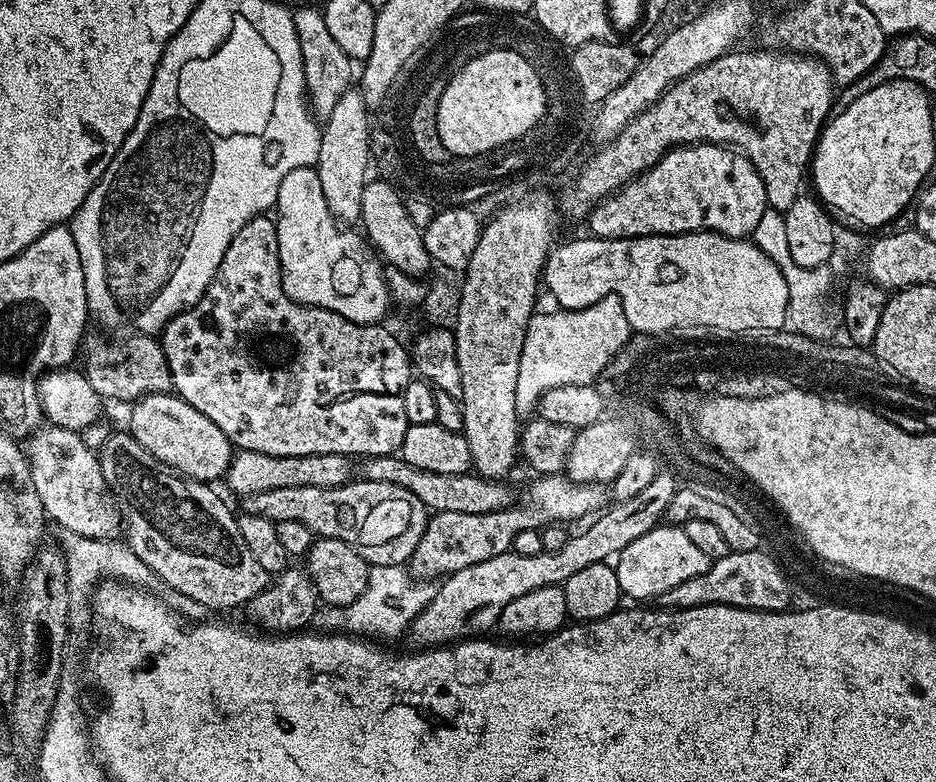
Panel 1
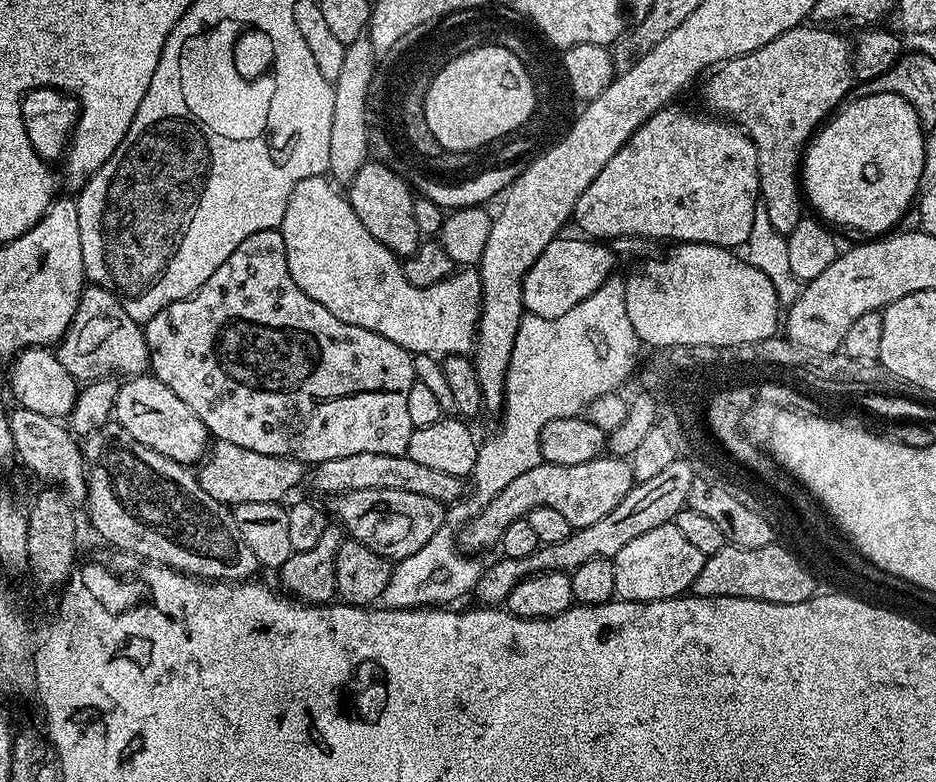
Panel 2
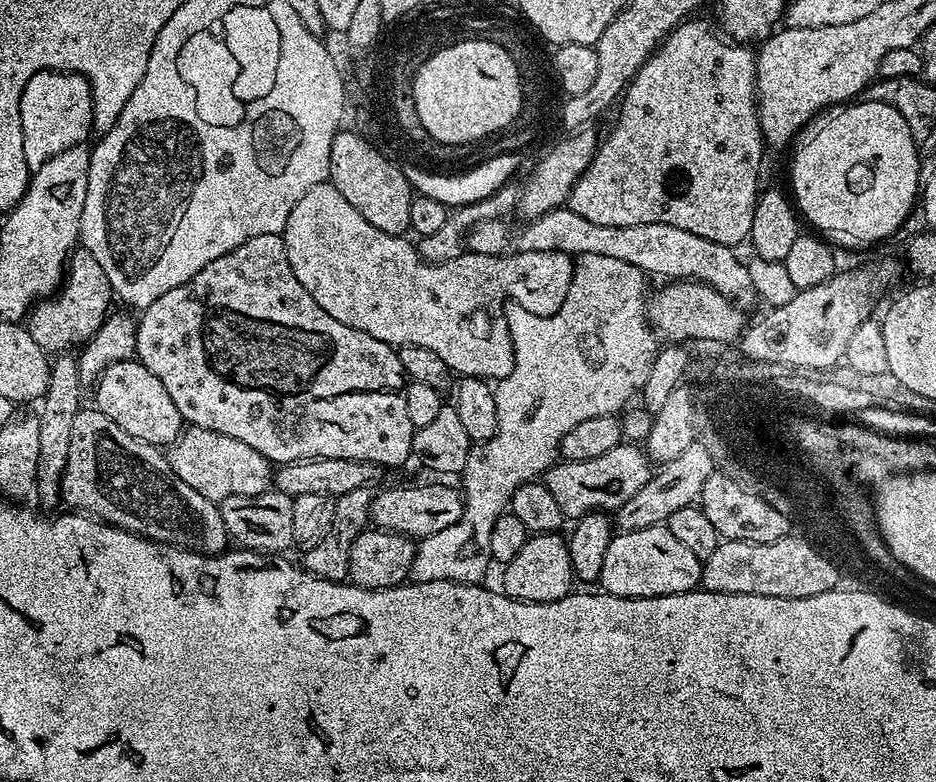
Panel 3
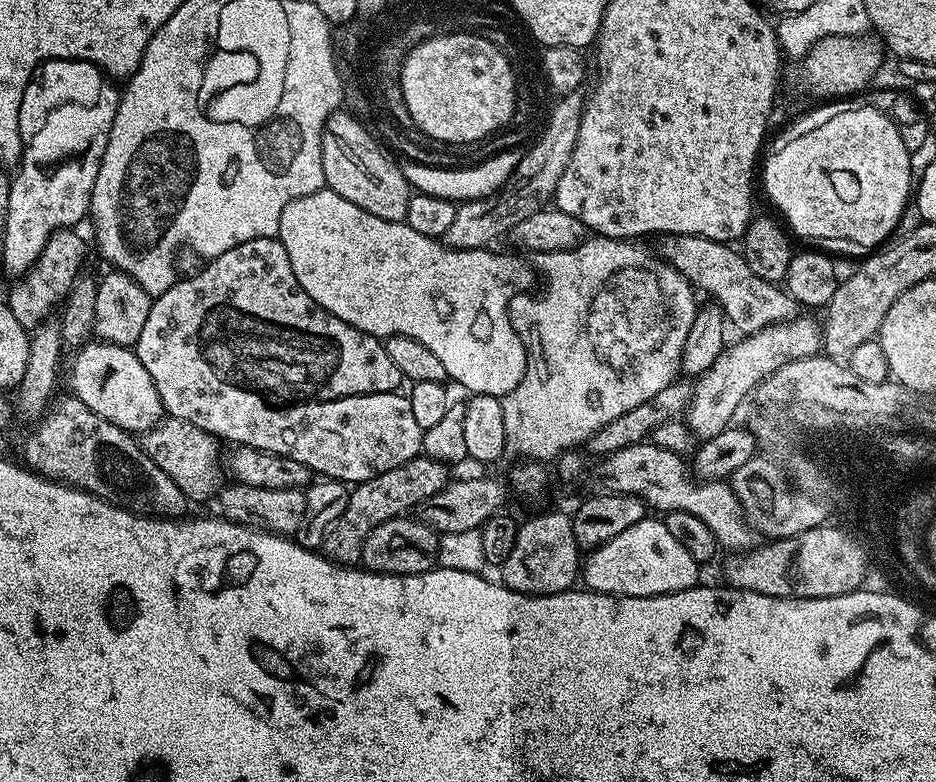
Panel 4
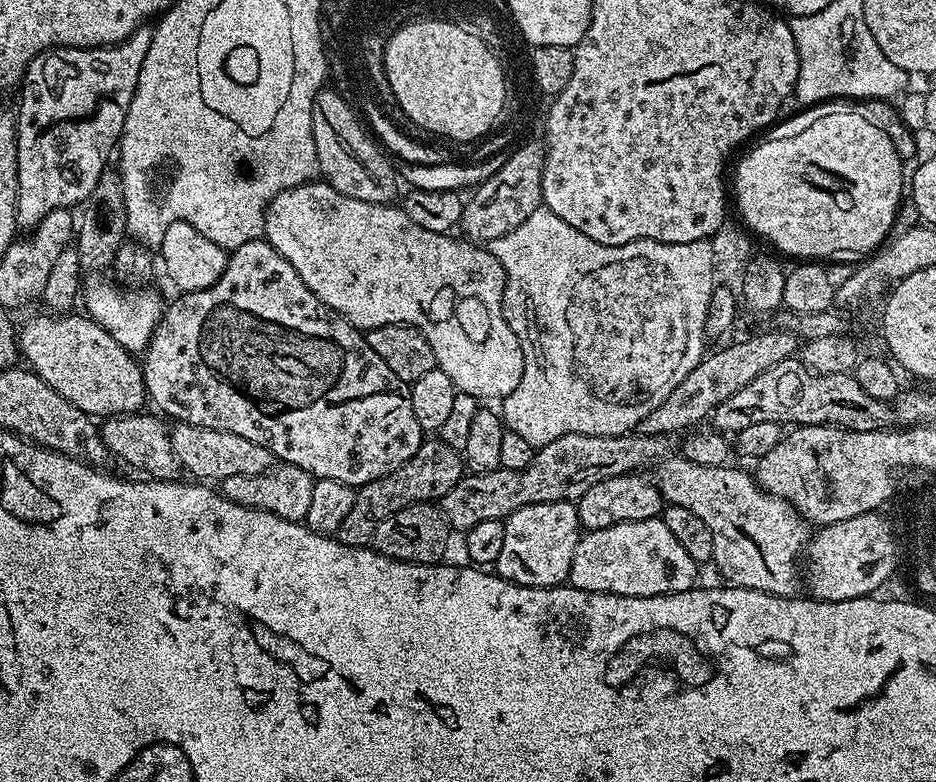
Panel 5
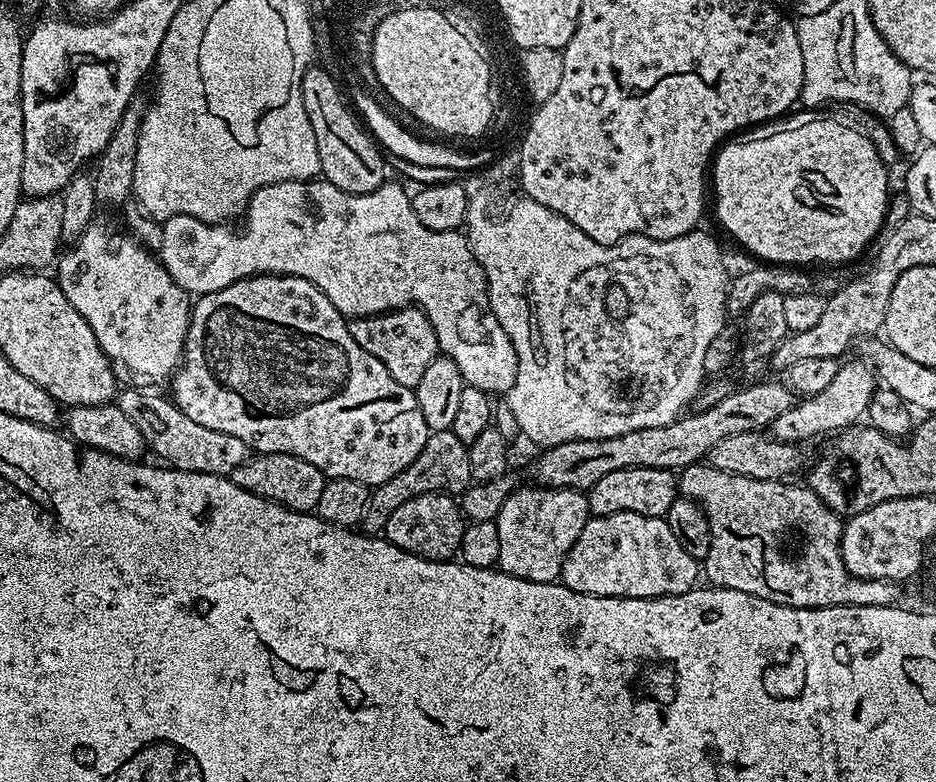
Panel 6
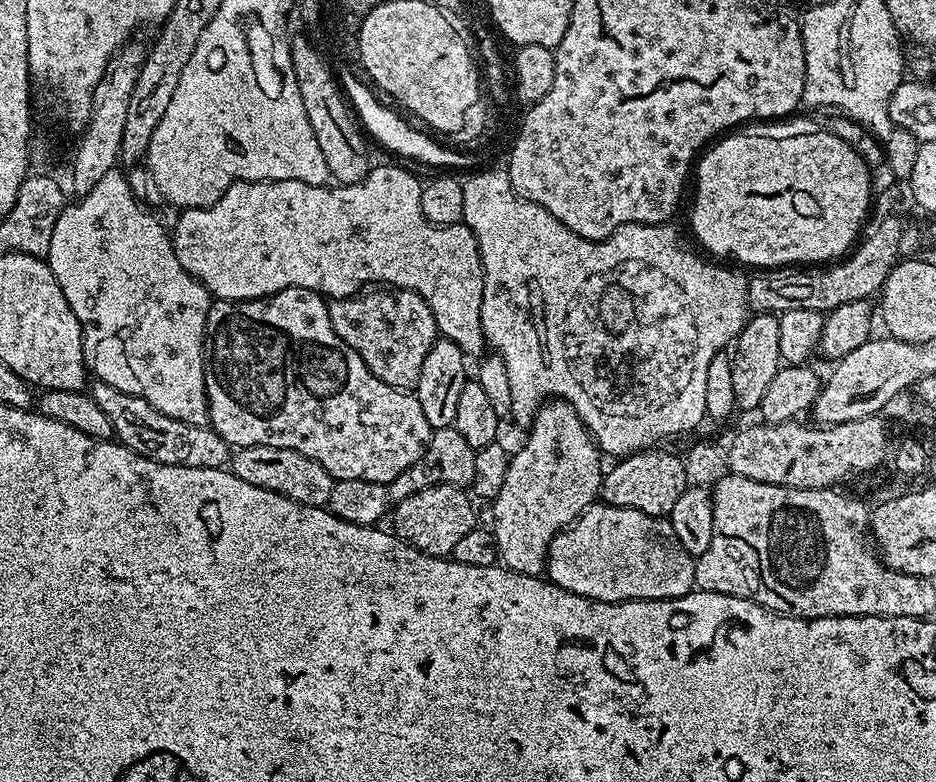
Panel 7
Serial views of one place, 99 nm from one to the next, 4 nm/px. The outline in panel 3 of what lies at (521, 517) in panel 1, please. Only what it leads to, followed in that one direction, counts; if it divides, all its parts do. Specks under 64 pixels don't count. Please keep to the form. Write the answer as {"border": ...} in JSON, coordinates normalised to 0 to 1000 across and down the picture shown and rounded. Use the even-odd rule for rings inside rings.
{"border":[[[665,565],[656,570],[656,575],[647,575],[647,581],[639,581],[639,586],[591,593],[583,605],[583,618],[588,632],[596,637],[596,647],[600,647],[604,661],[619,662],[632,655],[662,650],[673,642],[673,637],[677,637],[677,632],[682,632],[698,607],[699,598],[689,574],[683,566]]]}

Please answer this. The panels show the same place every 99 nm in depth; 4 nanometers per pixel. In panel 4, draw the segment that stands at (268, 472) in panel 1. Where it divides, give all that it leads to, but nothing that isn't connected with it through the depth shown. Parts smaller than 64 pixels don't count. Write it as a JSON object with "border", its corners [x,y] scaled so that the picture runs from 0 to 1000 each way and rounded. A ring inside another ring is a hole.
{"border":[[[179,532],[166,542],[159,552],[153,554],[152,572],[154,578],[194,627],[202,641],[222,639],[232,633],[236,623],[235,598],[237,604],[236,564],[225,558],[220,550],[207,545],[207,540],[199,540],[189,532]]]}

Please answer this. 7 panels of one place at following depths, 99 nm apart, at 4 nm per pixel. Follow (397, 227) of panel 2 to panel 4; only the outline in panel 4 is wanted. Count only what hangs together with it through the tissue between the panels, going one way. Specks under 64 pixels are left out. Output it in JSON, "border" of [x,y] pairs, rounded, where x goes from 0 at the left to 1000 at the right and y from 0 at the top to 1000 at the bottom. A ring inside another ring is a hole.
{"border":[[[372,141],[353,146],[344,171],[344,217],[350,246],[365,248],[387,271],[425,284],[434,279],[441,242],[432,226],[432,216],[410,196],[411,185]]]}

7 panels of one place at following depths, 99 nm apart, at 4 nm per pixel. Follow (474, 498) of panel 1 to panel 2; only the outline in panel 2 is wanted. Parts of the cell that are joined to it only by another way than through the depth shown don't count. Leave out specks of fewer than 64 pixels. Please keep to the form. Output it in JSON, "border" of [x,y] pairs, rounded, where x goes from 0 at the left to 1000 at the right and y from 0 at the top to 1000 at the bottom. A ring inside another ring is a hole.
{"border":[[[374,581],[370,586],[353,586],[353,591],[344,591],[332,600],[331,619],[332,614],[340,628],[350,629],[351,636],[374,632],[378,627],[434,627],[434,632],[455,632],[455,637],[469,639],[475,647],[488,643],[498,629],[497,615],[485,606],[450,596],[437,583],[417,581]]]}

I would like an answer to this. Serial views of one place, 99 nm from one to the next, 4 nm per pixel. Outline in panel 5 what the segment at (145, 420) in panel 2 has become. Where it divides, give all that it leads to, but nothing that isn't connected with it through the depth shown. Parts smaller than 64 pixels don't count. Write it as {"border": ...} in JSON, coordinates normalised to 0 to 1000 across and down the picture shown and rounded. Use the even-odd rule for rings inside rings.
{"border":[[[46,402],[34,404],[19,419],[19,450],[28,459],[29,469],[45,482],[59,501],[66,504],[71,514],[83,519],[83,524],[99,535],[136,532],[151,526],[158,512],[154,492],[154,473],[146,457],[135,449],[109,417],[105,417],[93,403],[87,402]]]}

